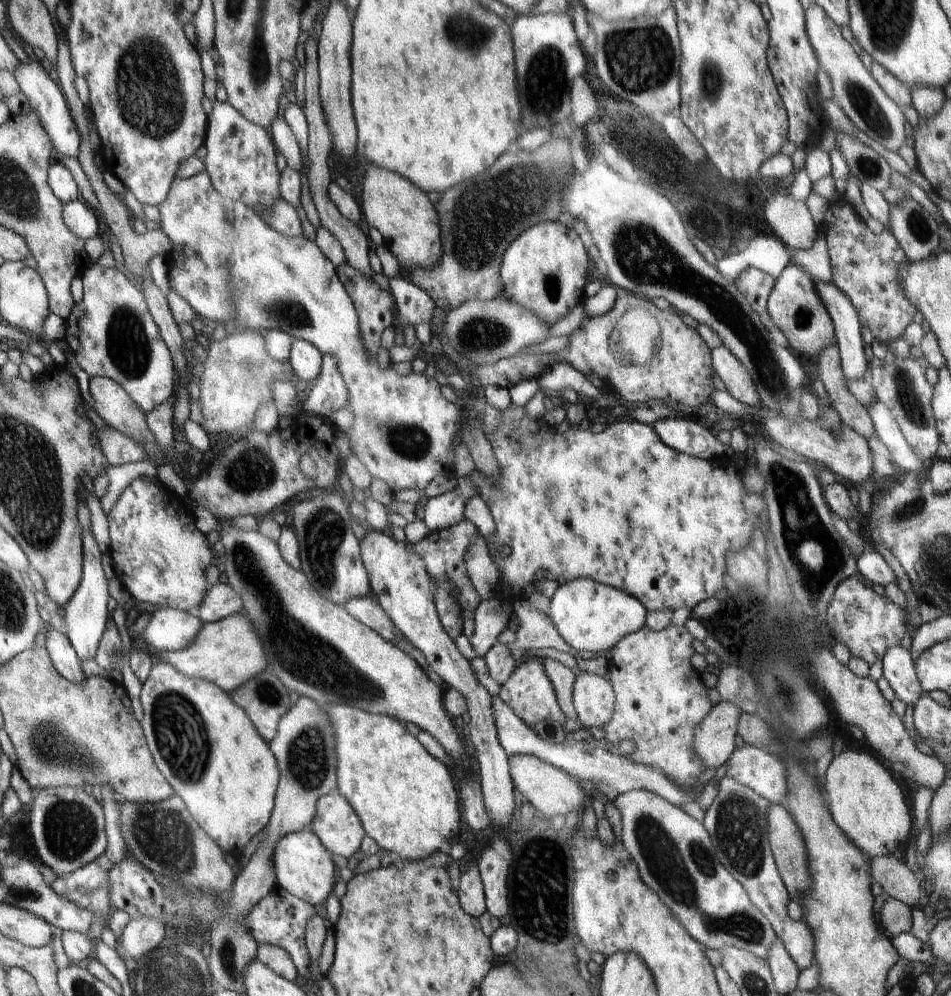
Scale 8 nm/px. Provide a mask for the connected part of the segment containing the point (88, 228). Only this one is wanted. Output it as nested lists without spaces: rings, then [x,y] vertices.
[[[82,200],[63,204],[62,221],[66,227],[81,240],[99,236],[100,222],[96,212]]]

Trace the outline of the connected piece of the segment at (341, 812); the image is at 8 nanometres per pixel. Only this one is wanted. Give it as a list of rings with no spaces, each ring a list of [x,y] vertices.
[[[339,792],[316,802],[316,818],[309,828],[331,854],[352,858],[360,850],[366,831],[356,811]]]

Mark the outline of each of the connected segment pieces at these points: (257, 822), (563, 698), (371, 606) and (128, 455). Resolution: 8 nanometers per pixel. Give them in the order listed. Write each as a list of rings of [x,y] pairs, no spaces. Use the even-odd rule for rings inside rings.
[[[155,659],[148,680],[142,684],[140,702],[144,709],[141,725],[152,759],[166,782],[186,805],[192,818],[226,852],[244,850],[248,842],[270,822],[280,772],[274,754],[248,716],[218,686],[206,680],[182,675],[172,666]]]
[[[544,658],[545,672],[554,686],[560,709],[569,720],[579,721],[573,704],[573,685],[577,678],[577,671],[566,668],[560,662]]]
[[[350,598],[343,606],[356,621],[374,630],[383,640],[396,644],[396,628],[374,598]]]
[[[96,426],[96,438],[100,440],[100,448],[102,448],[104,458],[112,466],[150,459],[146,456],[146,450],[140,444],[136,444],[126,434],[122,434],[109,426],[106,426],[102,432]]]

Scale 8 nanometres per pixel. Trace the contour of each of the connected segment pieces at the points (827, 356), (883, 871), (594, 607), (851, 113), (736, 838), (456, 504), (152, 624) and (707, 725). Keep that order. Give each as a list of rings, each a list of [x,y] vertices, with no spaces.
[[[834,337],[834,342],[822,350],[822,354],[818,357],[818,370],[819,377],[824,384],[824,388],[830,397],[830,402],[834,407],[834,410],[838,412],[838,416],[842,419],[843,424],[846,424],[848,428],[852,428],[854,432],[860,436],[863,441],[868,441],[870,438],[876,437],[876,430],[874,430],[874,425],[872,424],[872,419],[868,416],[868,411],[865,406],[862,406],[848,390],[848,384],[846,384],[846,377],[841,367],[838,343],[836,342],[836,337]]]
[[[897,855],[872,857],[869,861],[874,883],[891,898],[901,901],[912,909],[916,908],[917,902],[923,906],[922,909],[925,907],[929,897],[921,890],[923,886],[921,877],[912,872]]]
[[[576,578],[561,581],[561,585],[549,599],[548,619],[558,635],[576,651],[603,654],[612,649],[622,638],[645,626],[648,611],[631,594],[604,585],[592,578]]]
[[[815,2],[806,10],[805,25],[808,40],[816,52],[819,70],[824,70],[832,82],[836,103],[844,110],[852,124],[867,134],[874,142],[882,144],[886,150],[897,153],[905,145],[905,114],[899,106],[882,90],[875,75],[866,69],[851,43],[842,35],[841,27]]]
[[[724,776],[717,786],[718,796],[705,811],[703,826],[715,847],[718,861],[742,884],[752,905],[770,922],[796,967],[800,971],[810,968],[815,963],[813,937],[804,919],[794,921],[788,917],[789,893],[777,872],[767,838],[767,809],[770,802],[728,776]]]
[[[470,476],[457,477],[456,487],[451,491],[428,500],[424,510],[424,524],[430,532],[458,524],[464,516],[465,504],[470,496],[480,496],[476,482]]]
[[[158,608],[150,615],[140,636],[155,652],[178,651],[188,647],[203,625],[192,614],[173,608]]]
[[[722,700],[695,729],[695,752],[704,769],[716,770],[732,755],[739,742],[737,725],[741,713],[734,704]]]

